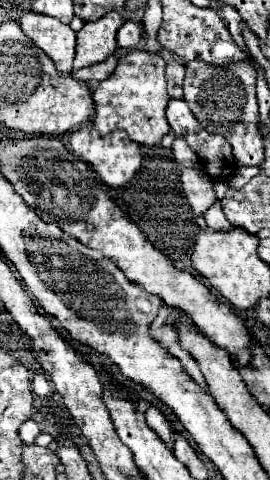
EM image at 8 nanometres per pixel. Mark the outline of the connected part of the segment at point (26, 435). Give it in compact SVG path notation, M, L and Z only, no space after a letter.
M27 420L19 429L19 436L25 444L33 444L33 440L41 433L38 424L32 420Z

